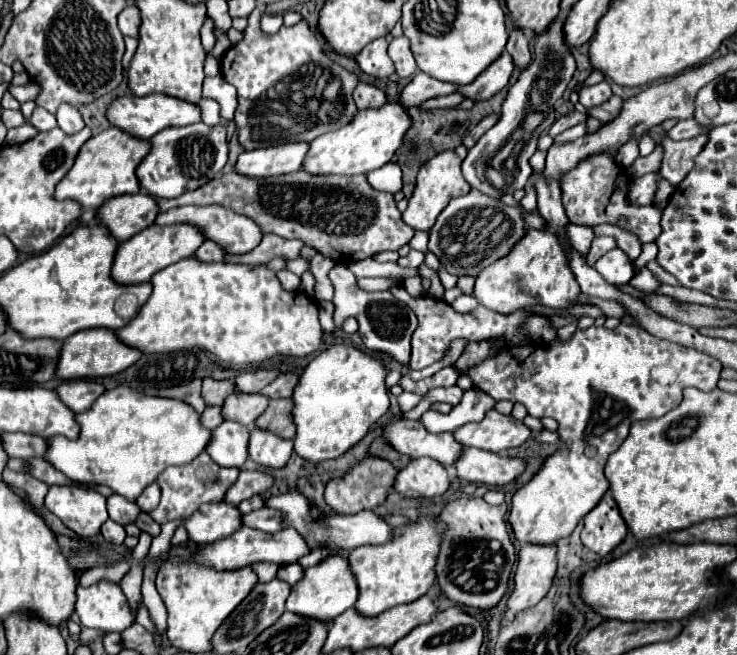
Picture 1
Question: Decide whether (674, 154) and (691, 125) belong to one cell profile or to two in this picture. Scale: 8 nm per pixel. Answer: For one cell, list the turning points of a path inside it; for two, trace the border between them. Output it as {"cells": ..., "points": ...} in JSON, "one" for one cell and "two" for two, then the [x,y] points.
{"cells":"two","points":[[667,133],[673,140],[681,141],[684,139],[689,139],[704,134],[706,131]]}

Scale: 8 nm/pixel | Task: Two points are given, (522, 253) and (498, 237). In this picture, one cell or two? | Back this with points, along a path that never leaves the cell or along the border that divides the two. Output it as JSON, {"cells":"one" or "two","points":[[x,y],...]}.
{"cells":"two","points":[[479,272],[482,272],[483,268],[492,264],[495,260],[506,256],[510,249],[514,248],[515,244],[523,238],[527,229]]}

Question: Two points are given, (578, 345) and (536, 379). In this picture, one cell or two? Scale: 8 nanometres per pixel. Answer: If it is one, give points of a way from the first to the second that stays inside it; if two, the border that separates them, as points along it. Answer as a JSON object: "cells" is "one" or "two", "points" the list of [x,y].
{"cells":"one","points":[[537,379]]}

